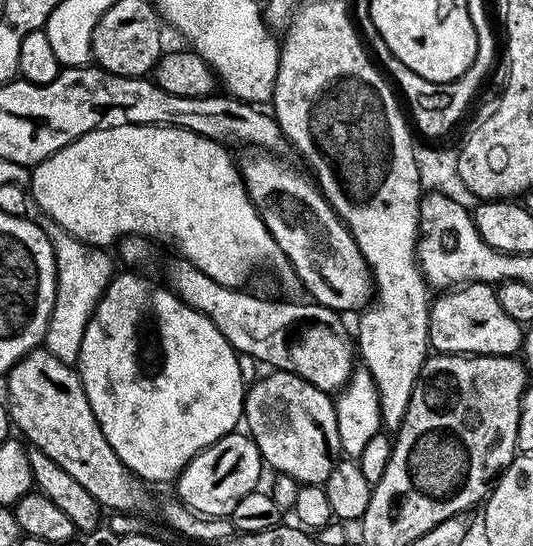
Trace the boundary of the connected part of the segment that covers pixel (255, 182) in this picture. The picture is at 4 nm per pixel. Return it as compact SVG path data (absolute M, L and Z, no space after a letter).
M242 147L236 155L237 168L245 180L245 189L257 211L264 220L268 232L275 238L276 244L292 266L294 277L303 284L316 303L340 314L351 310L364 311L372 301L373 278L366 260L359 250L349 228L342 223L337 212L327 202L317 186L306 176L293 170L274 153L262 149Z

